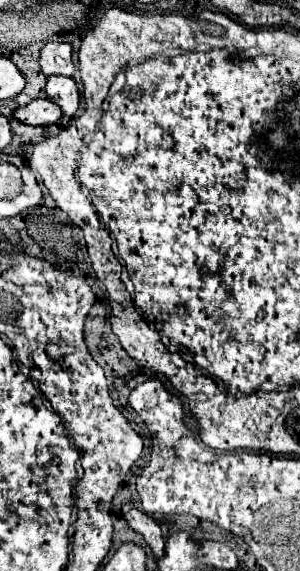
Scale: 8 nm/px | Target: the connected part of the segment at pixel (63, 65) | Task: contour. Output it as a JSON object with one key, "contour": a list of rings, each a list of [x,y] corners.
{"contour":[[[47,43],[41,49],[39,59],[43,75],[65,75],[73,77],[75,63],[73,63],[73,47],[69,43]]]}

